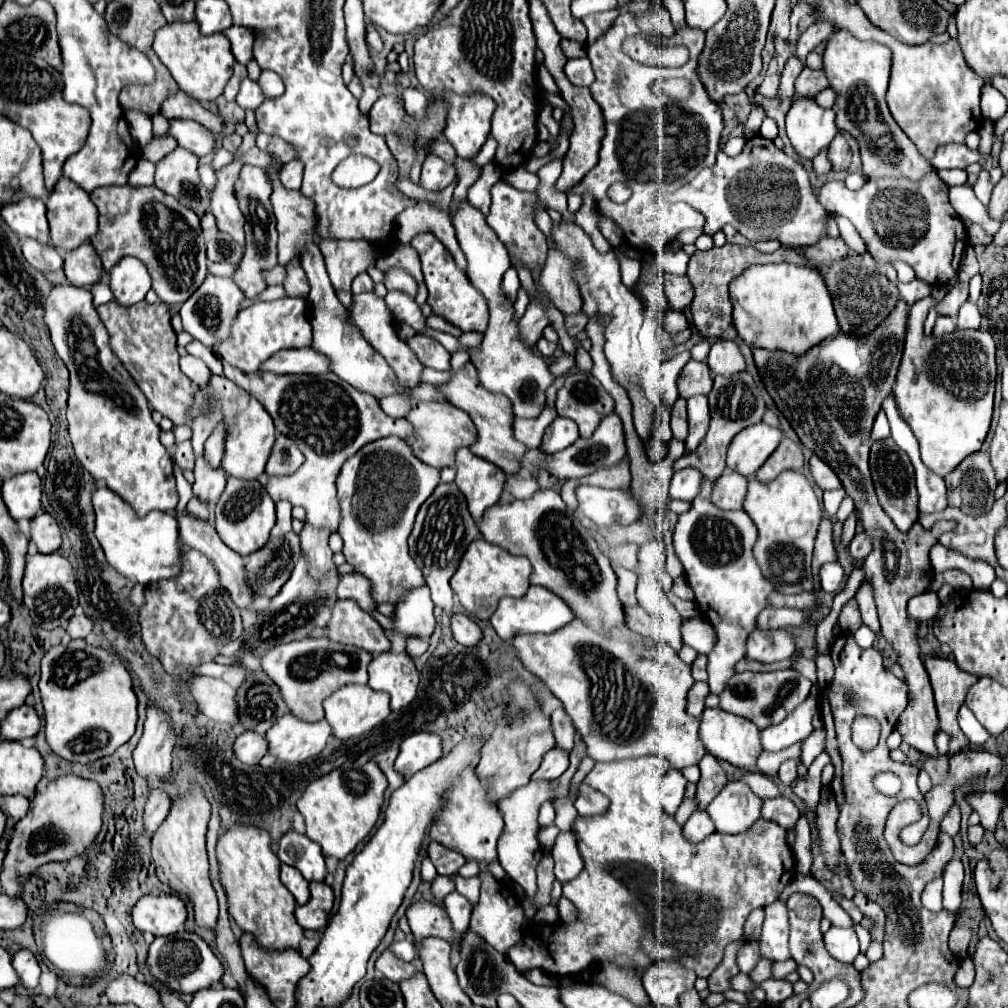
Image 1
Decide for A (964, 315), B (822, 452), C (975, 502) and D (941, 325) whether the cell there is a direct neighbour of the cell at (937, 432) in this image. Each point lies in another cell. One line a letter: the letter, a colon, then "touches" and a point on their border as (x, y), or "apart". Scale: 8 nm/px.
A: touches (968, 328)
B: touches (903, 348)
C: touches (962, 461)
D: touches (943, 335)

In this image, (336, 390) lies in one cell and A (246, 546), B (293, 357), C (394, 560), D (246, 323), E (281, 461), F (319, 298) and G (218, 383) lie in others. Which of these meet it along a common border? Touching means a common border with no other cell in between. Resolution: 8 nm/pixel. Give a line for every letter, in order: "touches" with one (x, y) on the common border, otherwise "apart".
A: touches (269, 494)
B: touches (292, 374)
C: touches (350, 457)
D: touches (239, 368)
E: touches (299, 451)
F: touches (354, 385)
G: touches (253, 397)

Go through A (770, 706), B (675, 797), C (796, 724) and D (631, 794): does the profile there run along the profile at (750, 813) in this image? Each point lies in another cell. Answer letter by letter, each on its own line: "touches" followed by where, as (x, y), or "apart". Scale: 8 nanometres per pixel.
A: apart
B: apart
C: apart
D: touches (737, 833)

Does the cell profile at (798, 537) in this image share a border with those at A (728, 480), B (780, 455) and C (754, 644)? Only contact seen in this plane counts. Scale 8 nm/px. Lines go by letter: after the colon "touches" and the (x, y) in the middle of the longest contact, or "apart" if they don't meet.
A: touches (745, 494)
B: touches (772, 479)
C: apart

